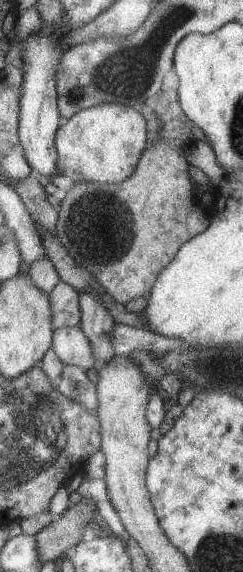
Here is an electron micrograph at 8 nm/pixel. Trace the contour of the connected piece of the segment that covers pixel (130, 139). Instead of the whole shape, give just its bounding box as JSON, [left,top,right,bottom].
[54,103,146,184]

